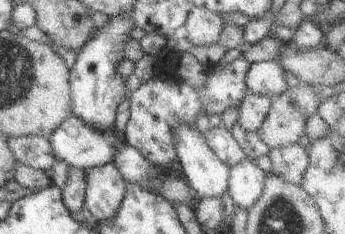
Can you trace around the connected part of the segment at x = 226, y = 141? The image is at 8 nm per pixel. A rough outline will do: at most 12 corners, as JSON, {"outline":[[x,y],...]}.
{"outline":[[211,127],[203,135],[225,165],[248,157],[230,130]]}

